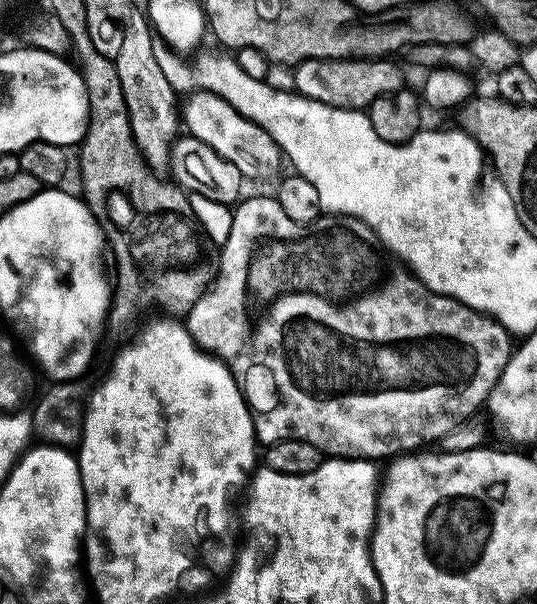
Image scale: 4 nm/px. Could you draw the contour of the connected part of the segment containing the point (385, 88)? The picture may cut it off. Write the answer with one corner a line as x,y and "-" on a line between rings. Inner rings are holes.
347,58
345,60
305,60
293,69
294,84
303,96
309,100
318,100
334,108
369,109
370,103
381,96
391,96
393,92
403,91
406,76
394,58

